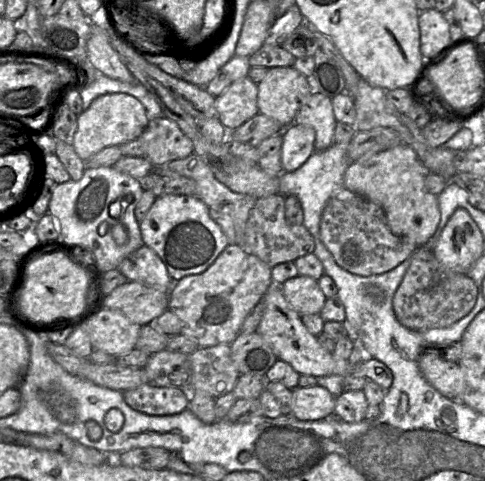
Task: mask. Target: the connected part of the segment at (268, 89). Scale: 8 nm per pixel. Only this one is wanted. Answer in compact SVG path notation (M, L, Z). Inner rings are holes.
M293 66L272 67L258 86L259 113L266 115L283 128L294 123L295 117L304 100L313 92L312 81Z

